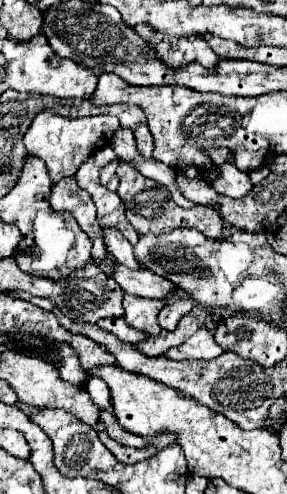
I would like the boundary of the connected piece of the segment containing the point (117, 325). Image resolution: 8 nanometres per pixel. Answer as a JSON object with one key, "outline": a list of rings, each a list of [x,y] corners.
{"outline":[[[119,317],[119,319],[101,319],[101,321],[97,321],[97,327],[113,333],[119,341],[125,341],[125,343],[131,343],[131,345],[145,339],[145,333],[129,327],[123,317]]]}

